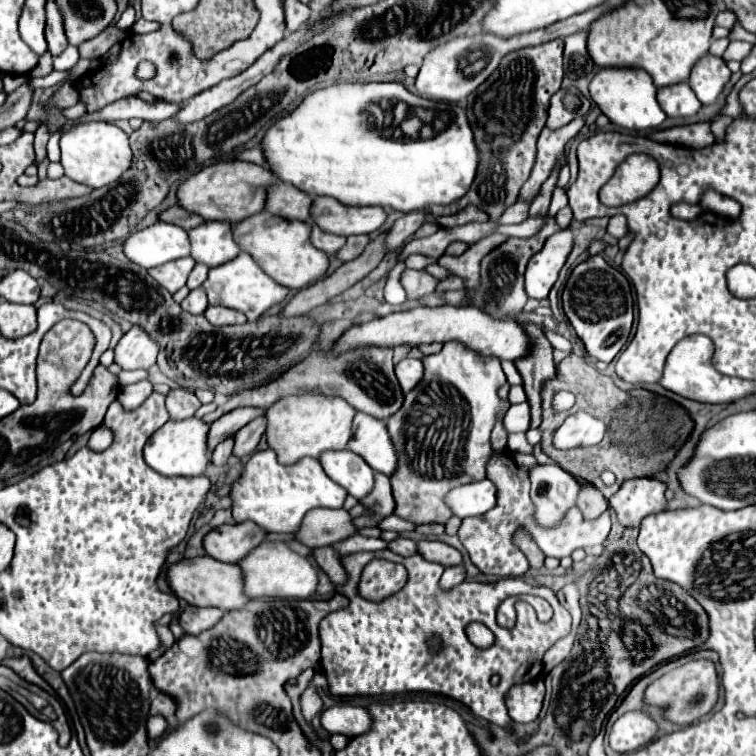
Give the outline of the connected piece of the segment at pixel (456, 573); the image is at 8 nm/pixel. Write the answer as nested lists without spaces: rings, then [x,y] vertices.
[[[455,565],[455,567],[447,567],[443,577],[441,577],[441,589],[453,589],[459,583],[465,581],[465,567],[463,565]]]

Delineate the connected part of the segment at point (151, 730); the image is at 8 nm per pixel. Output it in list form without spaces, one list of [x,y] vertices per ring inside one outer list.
[[[163,715],[149,717],[149,721],[147,721],[147,733],[149,733],[149,737],[157,739],[157,737],[161,737],[165,733],[165,729],[167,729],[167,721],[165,721]]]

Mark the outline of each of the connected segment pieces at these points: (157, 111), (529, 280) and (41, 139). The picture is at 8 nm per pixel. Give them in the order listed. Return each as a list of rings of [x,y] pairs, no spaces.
[[[127,97],[127,99],[119,99],[115,103],[109,103],[107,107],[99,109],[97,113],[85,113],[73,121],[67,121],[65,125],[61,125],[59,133],[67,133],[71,127],[79,125],[79,123],[85,123],[85,121],[105,121],[105,123],[113,123],[113,121],[119,121],[119,119],[133,119],[133,117],[139,117],[143,121],[161,121],[161,119],[171,119],[175,113],[177,113],[179,105],[173,105],[173,103],[167,103],[167,101],[161,101],[157,99],[155,105],[139,99],[139,97]]]
[[[563,229],[545,241],[543,249],[531,257],[525,273],[525,293],[531,299],[547,299],[557,275],[571,253],[573,233],[571,229]]]
[[[39,125],[35,131],[35,153],[37,153],[37,163],[45,159],[45,145],[49,141],[49,130],[47,125]]]

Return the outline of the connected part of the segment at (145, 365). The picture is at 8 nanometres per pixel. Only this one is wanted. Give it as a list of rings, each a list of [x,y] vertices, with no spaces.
[[[133,325],[115,347],[115,363],[123,369],[149,369],[155,365],[157,355],[159,343],[139,325]]]

